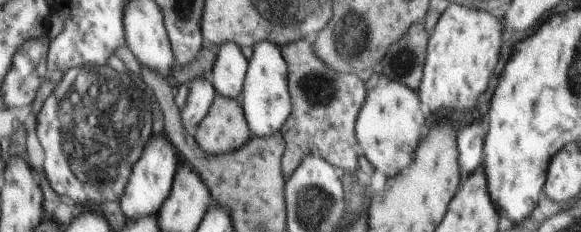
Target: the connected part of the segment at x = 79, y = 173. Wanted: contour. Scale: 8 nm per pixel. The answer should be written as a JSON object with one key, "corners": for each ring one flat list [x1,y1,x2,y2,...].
{"corners":[[108,65,98,66,97,68,90,66,74,67,64,73,61,81,55,85,55,90,46,99,44,107,37,116,38,123,36,130,39,142,45,153,44,174,48,177,48,180,50,180,52,188,54,188,60,196,66,195,72,198,76,204,104,204,104,202,120,200,120,198,125,195,124,188,126,188,126,184,130,181,130,174,132,174,134,165,143,157,148,142,152,140,152,98,150,98,152,93,154,92,151,92,141,74,129,70,126,74,120,74,120,72,113,70]]}

